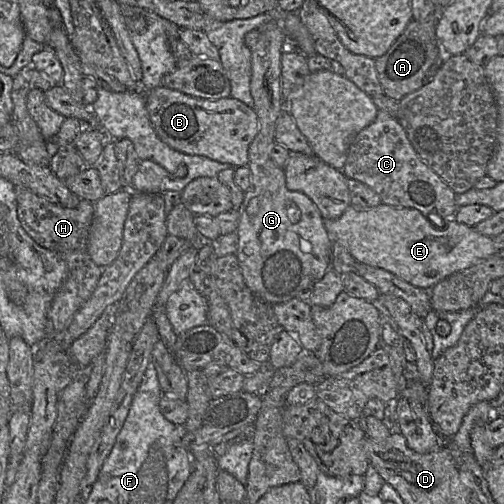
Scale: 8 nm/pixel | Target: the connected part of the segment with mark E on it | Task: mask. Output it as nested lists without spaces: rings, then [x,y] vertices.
[[[383,203],[369,209],[354,208],[350,205],[339,218],[324,220],[324,226],[330,242],[342,243],[357,262],[386,270],[424,290],[431,290],[443,279],[498,253],[492,237],[482,235],[474,227],[458,223],[454,218],[444,221],[444,224],[437,228],[415,208],[393,207]]]

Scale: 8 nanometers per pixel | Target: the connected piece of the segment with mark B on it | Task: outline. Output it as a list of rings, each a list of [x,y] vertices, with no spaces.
[[[164,86],[145,91],[145,97],[155,133],[171,148],[189,155],[205,156],[235,169],[248,165],[248,148],[259,131],[259,119],[252,107],[230,96],[209,100]]]

